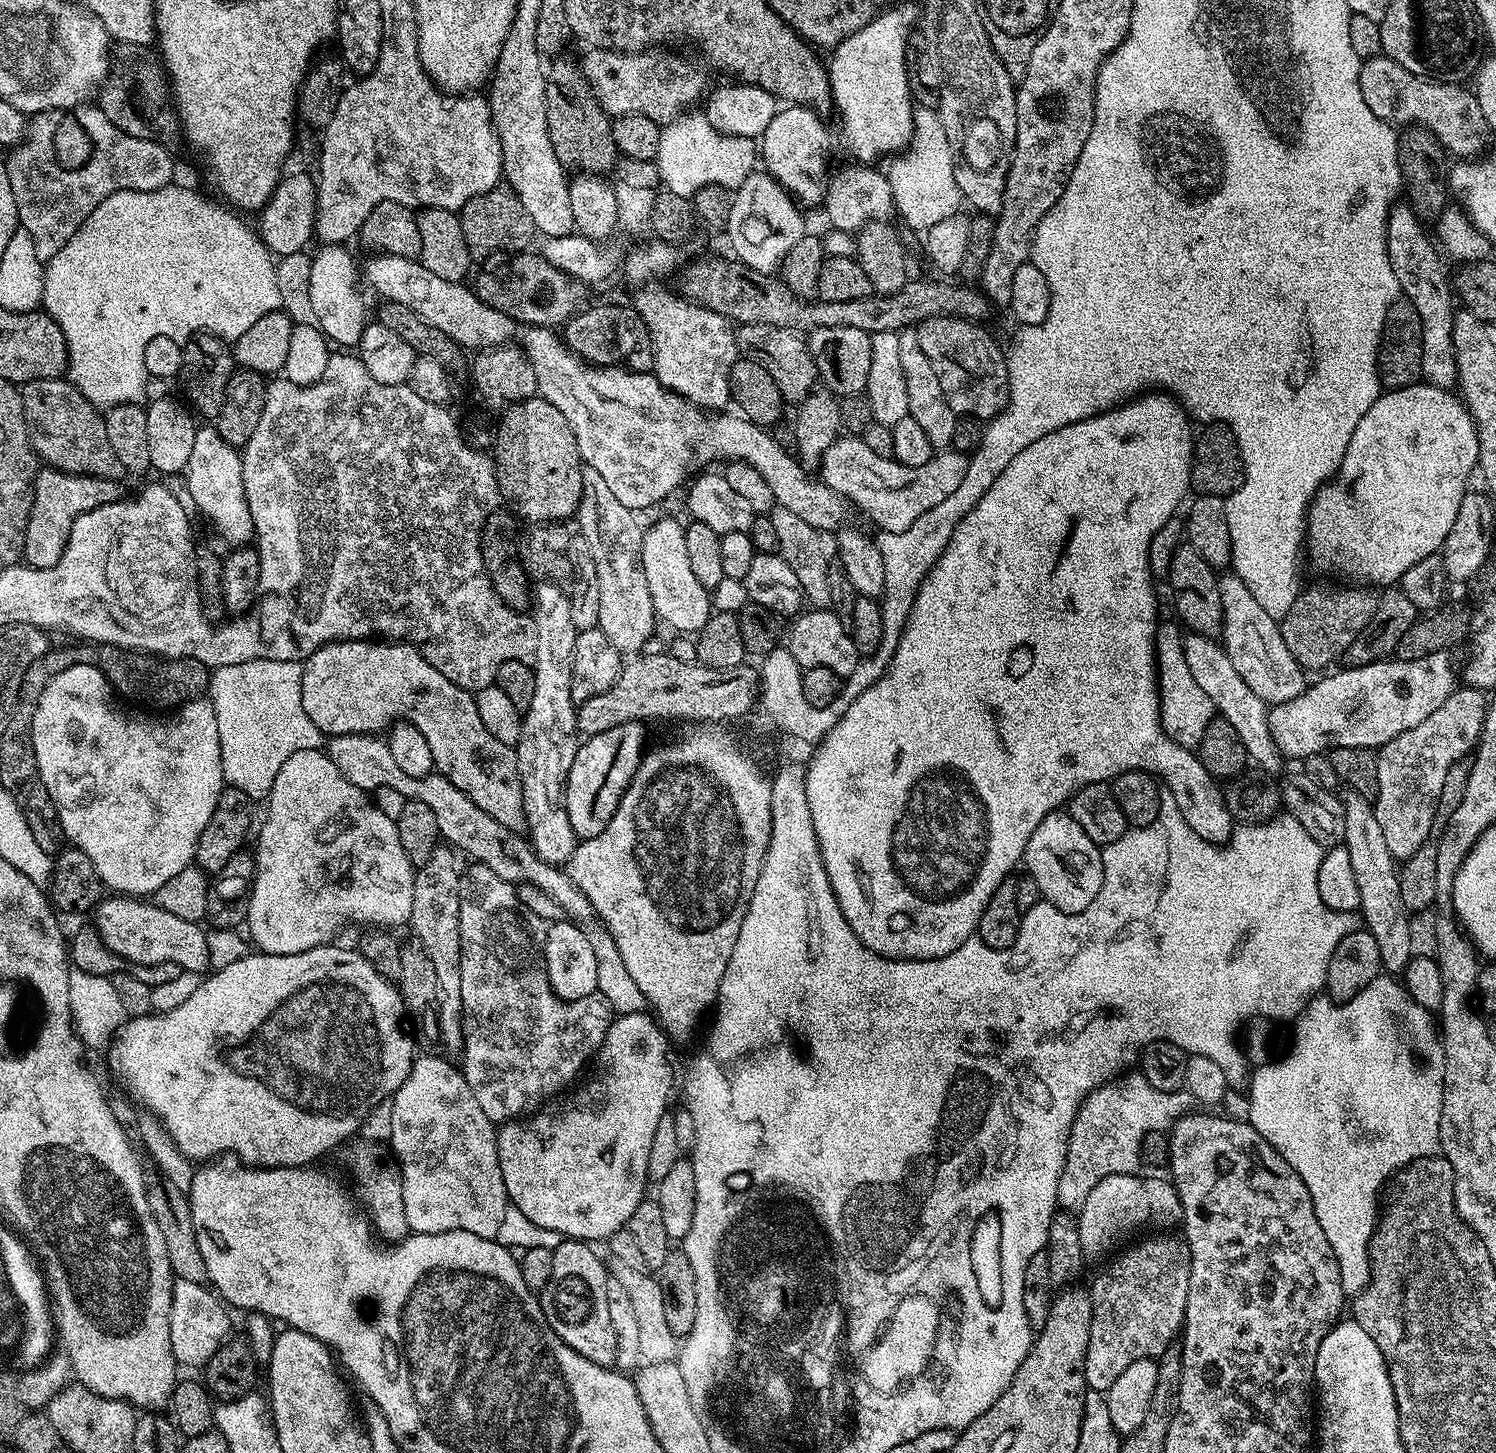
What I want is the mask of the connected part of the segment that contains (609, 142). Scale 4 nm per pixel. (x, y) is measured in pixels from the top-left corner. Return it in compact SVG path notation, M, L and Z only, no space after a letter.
M561 54L551 61L546 68L546 126L550 134L550 146L558 154L558 162L572 170L595 170L600 174L613 171L618 159L612 133L613 117L600 108L592 89L579 63L576 64Z

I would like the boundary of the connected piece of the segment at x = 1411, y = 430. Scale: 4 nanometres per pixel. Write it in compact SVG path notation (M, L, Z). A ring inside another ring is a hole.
M1411 384L1405 388L1393 388L1381 391L1380 397L1362 414L1362 422L1354 430L1354 438L1350 438L1350 446L1346 446L1346 454L1342 458L1342 466L1336 475L1328 483L1316 491L1316 497L1308 506L1306 517L1306 552L1313 556L1324 568L1333 568L1344 576L1349 576L1349 581L1363 582L1365 585L1380 584L1379 586L1392 586L1400 581L1402 574L1422 562L1422 558L1430 558L1437 555L1444 546L1446 534L1450 534L1450 526L1454 526L1454 518L1458 518L1458 506L1462 506L1462 498L1470 491L1468 479L1472 472L1477 471L1480 463L1480 451L1478 450L1478 434L1476 433L1476 421L1468 412L1461 397L1455 391L1439 388L1433 384Z

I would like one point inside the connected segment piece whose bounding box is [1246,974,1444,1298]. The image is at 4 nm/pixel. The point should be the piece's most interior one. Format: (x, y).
(1359, 1096)

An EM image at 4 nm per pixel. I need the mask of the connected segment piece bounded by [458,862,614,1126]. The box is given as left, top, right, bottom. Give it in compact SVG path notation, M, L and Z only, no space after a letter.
M475 862L469 863L469 865L469 868L467 865L463 869L460 878L460 893L458 894L458 922L460 923L460 937L462 938L462 958L460 959L462 1010L460 1014L464 1022L464 1047L462 1049L464 1057L458 1060L458 1064L464 1073L470 1090L474 1090L474 1098L478 1098L478 1106L482 1106L482 1114L486 1114L486 1118L490 1118L493 1124L503 1126L510 1120L520 1120L525 1114L531 1113L533 1109L540 1106L535 1106L535 1104L542 1103L547 1096L554 1095L559 1088L566 1087L565 1089L567 1089L573 1083L571 1080L587 1066L588 1060L590 1064L596 1053L600 1051L601 1046L604 1045L604 1039L609 1026L613 1022L614 1013L605 996L593 994L587 996L585 1000L564 1000L554 991L550 986L550 978L544 965L545 920L538 914L534 914L534 910L530 910L520 901L517 885L498 878L498 874L494 874L494 870L490 870L490 866Z

